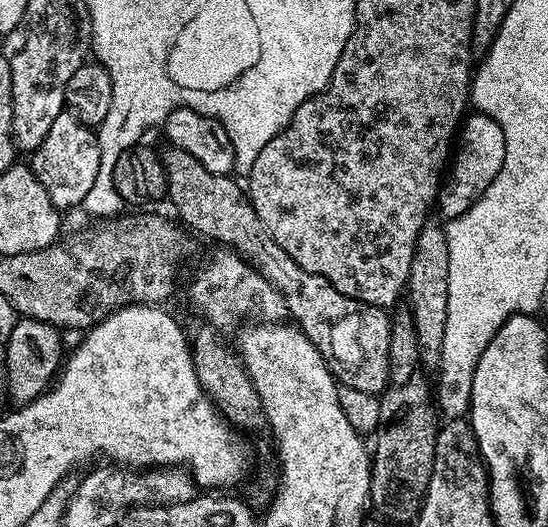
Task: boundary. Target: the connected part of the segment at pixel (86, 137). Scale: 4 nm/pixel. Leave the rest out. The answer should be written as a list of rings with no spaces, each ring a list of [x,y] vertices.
[[[62,110],[59,118],[51,122],[47,138],[31,153],[31,167],[35,178],[47,190],[51,202],[58,210],[81,206],[95,183],[99,171],[99,142],[96,131],[84,124],[74,112]]]

